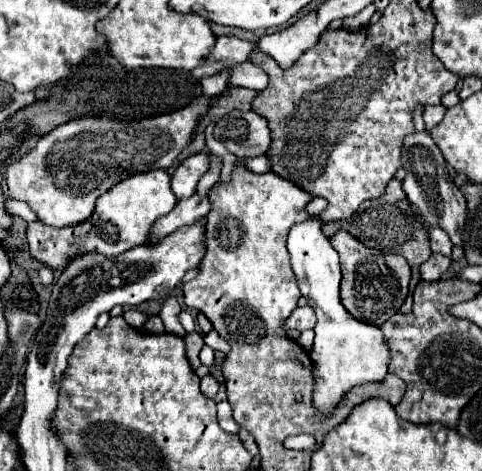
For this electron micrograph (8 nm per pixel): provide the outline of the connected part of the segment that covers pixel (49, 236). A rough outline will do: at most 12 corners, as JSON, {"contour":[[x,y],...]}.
{"contour":[[157,169],[117,183],[77,227],[29,223],[29,251],[53,271],[147,243],[175,207]]}

